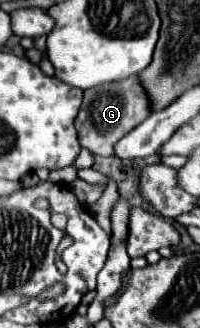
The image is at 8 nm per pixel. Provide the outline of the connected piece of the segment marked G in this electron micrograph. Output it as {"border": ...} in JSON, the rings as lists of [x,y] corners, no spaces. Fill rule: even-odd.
{"border":[[[130,77],[120,83],[108,83],[104,87],[84,91],[84,101],[76,117],[76,131],[80,145],[90,149],[94,155],[114,155],[114,143],[122,135],[130,133],[138,123],[150,115],[146,93],[138,83],[138,77]]]}

